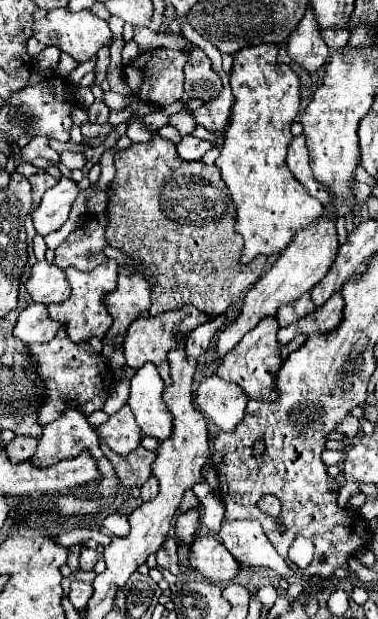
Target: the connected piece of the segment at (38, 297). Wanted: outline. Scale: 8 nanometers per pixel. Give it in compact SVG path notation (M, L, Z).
M40 261L32 265L26 291L36 303L62 303L70 297L70 283L66 281L66 273L54 263Z

